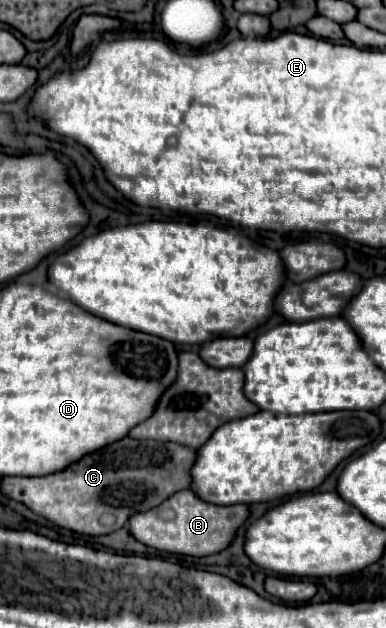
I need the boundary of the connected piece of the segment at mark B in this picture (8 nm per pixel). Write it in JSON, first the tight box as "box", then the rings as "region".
{"box":[127,489,249,557],"region":[[[183,489],[175,495],[171,495],[171,499],[167,499],[167,503],[161,503],[159,507],[151,509],[151,511],[129,517],[127,529],[137,541],[141,541],[143,545],[153,547],[157,551],[205,557],[205,555],[223,551],[231,543],[237,527],[247,519],[247,515],[249,515],[247,505],[221,507],[221,505],[201,501],[191,489]]]}

